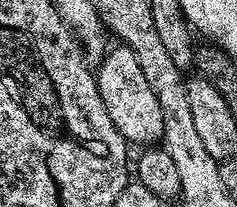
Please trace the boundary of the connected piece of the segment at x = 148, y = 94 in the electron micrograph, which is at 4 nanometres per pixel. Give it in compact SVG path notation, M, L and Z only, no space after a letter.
M117 44L111 50L100 59L101 67L96 67L95 73L103 104L115 128L119 128L125 141L134 147L148 148L160 143L165 136L163 108L159 108L159 100L155 100L155 92L151 92L151 84L147 84L143 68L139 68L139 60L135 60L135 52L131 52L131 48L124 44Z

